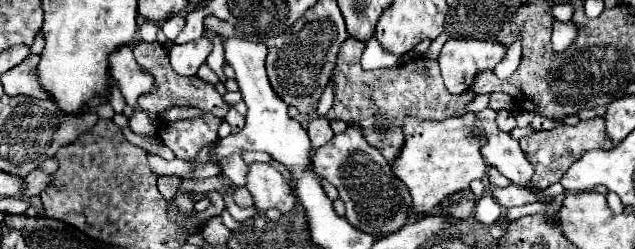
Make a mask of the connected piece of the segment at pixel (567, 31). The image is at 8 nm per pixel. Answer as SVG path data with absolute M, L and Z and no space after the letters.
M555 21L553 23L553 39L551 39L553 49L559 51L559 53L565 51L569 47L569 43L575 39L575 35L577 35L577 29L573 27L573 23Z

